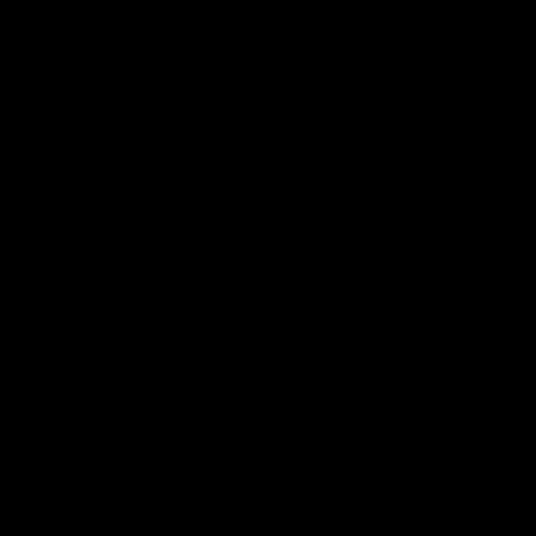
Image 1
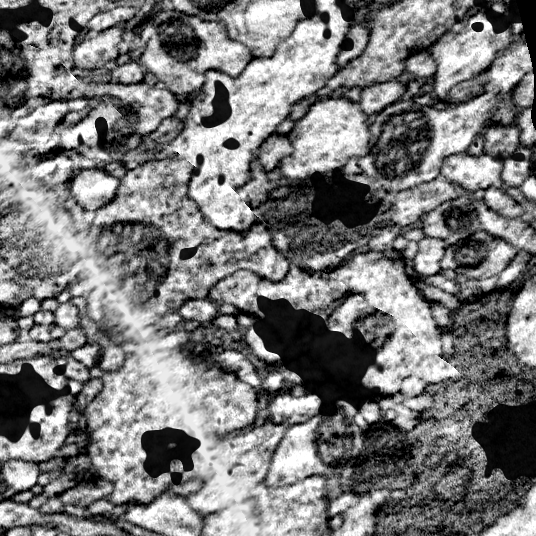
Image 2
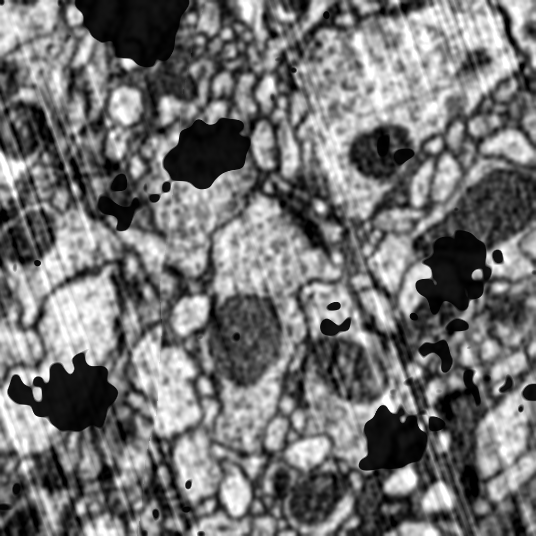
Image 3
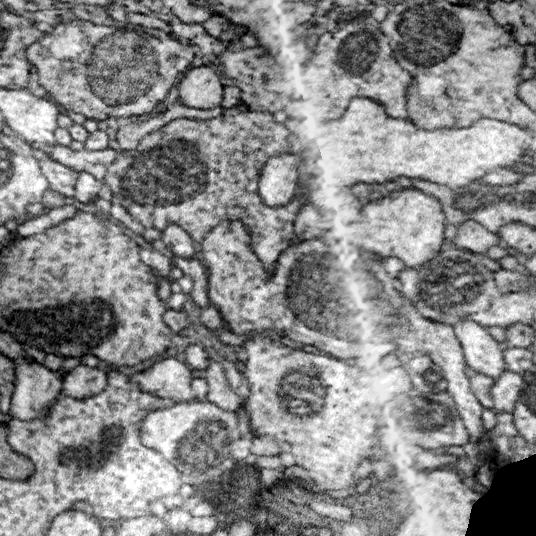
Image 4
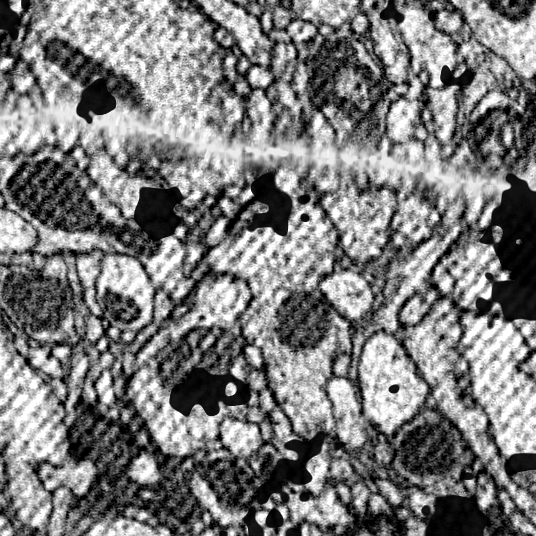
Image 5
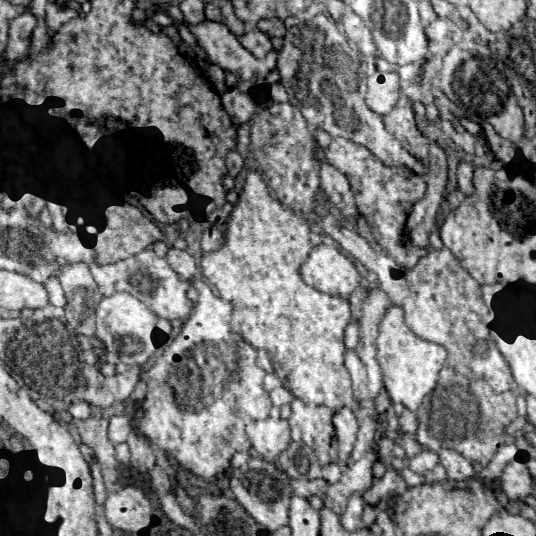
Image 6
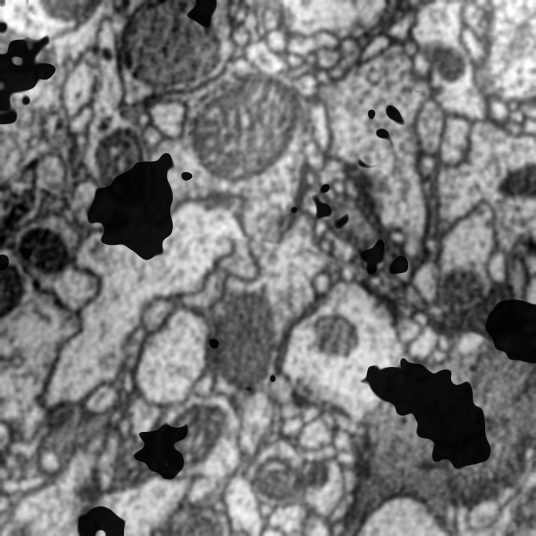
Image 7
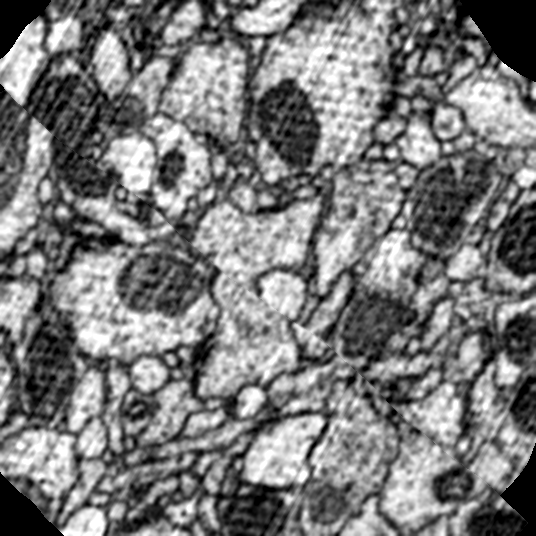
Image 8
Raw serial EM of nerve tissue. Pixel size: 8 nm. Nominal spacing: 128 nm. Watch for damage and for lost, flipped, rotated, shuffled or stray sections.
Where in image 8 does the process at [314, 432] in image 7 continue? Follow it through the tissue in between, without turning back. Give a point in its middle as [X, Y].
[148, 375]

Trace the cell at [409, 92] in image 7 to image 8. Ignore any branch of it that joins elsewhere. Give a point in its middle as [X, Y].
[325, 83]

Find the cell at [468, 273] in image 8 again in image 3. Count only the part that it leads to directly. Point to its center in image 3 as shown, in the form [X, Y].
[124, 105]

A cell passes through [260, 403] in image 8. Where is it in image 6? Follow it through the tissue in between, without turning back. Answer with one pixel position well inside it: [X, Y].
[356, 367]

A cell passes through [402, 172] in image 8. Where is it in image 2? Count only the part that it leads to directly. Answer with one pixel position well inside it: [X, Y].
[66, 316]

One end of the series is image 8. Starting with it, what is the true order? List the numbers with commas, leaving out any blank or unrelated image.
8, 6, 5, 3, 4, 2, 7

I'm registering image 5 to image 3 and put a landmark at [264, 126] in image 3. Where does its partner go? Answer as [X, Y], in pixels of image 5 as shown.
[256, 111]

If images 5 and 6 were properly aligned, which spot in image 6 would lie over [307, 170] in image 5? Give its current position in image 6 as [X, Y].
[272, 170]

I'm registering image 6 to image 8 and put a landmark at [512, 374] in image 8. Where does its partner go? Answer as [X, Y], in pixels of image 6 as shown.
[507, 109]

